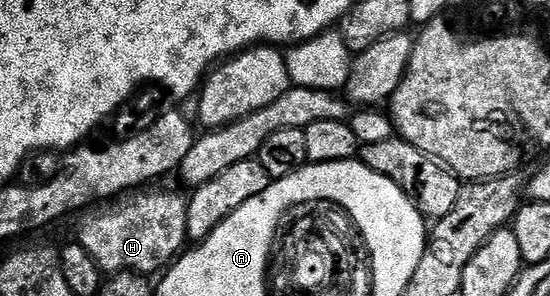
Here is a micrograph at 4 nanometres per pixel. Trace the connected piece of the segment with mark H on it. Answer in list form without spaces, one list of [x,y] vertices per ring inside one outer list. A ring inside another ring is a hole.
[[[159,186],[152,187],[150,190],[136,190],[130,194],[124,195],[118,202],[112,203],[110,207],[108,207],[112,207],[108,212],[99,212],[103,210],[88,211],[86,215],[82,217],[84,220],[79,224],[77,243],[81,246],[85,246],[85,250],[89,250],[89,254],[93,254],[93,262],[97,262],[97,266],[105,274],[114,274],[116,272],[137,272],[140,274],[152,274],[151,272],[156,272],[156,274],[162,273],[164,269],[166,269],[168,265],[170,265],[172,261],[184,251],[185,245],[188,243],[187,201],[188,197],[186,195],[182,196],[179,192],[162,192],[162,190],[159,189]]]

